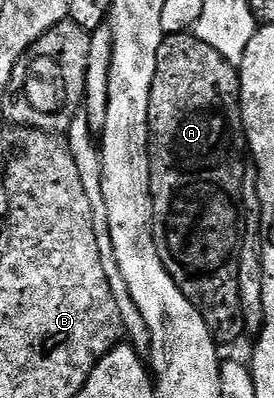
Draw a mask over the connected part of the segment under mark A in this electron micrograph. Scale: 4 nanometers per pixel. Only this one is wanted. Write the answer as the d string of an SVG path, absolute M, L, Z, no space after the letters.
M186 33L183 35L166 35L159 45L157 64L155 65L155 81L151 85L149 98L149 188L153 198L153 240L157 246L159 257L167 269L169 276L179 285L179 289L199 309L207 329L213 334L218 344L233 343L241 334L246 334L245 318L239 297L239 265L237 256L241 246L243 234L243 216L241 213L241 186L247 177L245 159L243 154L243 128L241 125L241 76L238 68L229 63L211 45L199 41L196 35Z

